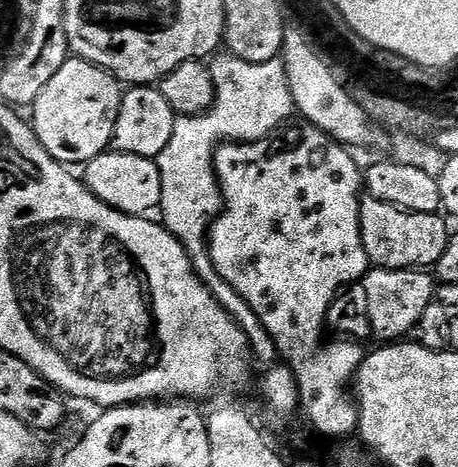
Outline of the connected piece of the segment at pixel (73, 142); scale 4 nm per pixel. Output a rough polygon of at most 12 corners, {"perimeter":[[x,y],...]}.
{"perimeter":[[72,56],[30,107],[56,162],[111,147],[120,79]]}

